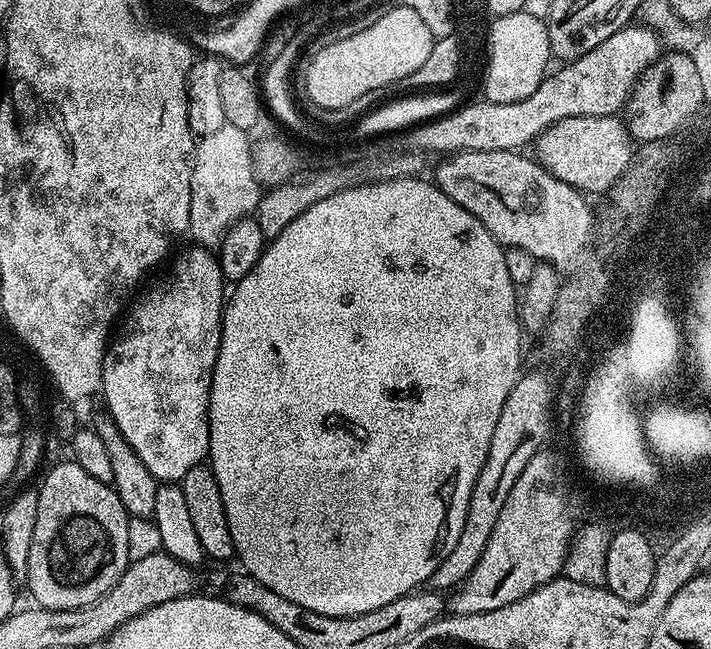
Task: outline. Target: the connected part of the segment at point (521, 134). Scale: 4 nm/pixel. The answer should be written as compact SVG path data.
M629 26L618 30L614 34L610 34L610 38L606 38L606 42L602 42L602 46L594 46L594 50L590 50L577 60L567 61L556 73L553 71L551 74L545 75L544 81L538 86L538 90L534 90L534 94L530 94L530 98L522 98L522 102L490 102L483 98L473 99L466 105L461 106L461 109L456 112L456 116L449 111L445 111L442 116L437 120L425 119L423 122L415 125L407 133L409 149L415 150L421 154L429 154L428 152L444 152L440 154L451 154L453 152L481 152L482 150L510 150L515 152L517 150L524 150L535 141L536 137L541 136L550 126L554 126L554 122L562 122L562 118L582 118L583 116L614 116L617 115L627 105L629 96L632 95L632 91L636 89L636 83L643 76L645 70L654 63L655 60L659 60L662 55L662 49L660 49L661 37L658 35L656 29L647 26Z

